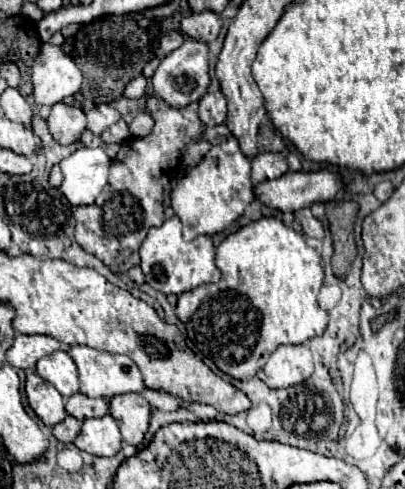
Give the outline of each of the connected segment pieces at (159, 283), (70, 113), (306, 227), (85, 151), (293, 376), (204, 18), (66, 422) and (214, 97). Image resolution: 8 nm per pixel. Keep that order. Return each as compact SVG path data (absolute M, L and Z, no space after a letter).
M179 217L165 219L161 227L151 227L145 241L139 249L141 269L145 275L145 283L149 283L155 291L165 295L183 293L187 289L195 289L203 283L219 281L219 269L215 269L215 247L209 235L199 235L191 241L185 241L181 235Z
M59 103L51 109L47 125L49 125L51 135L61 145L69 145L69 143L79 141L81 133L87 129L87 117L79 107Z
M299 209L293 213L295 215L295 221L299 221L299 225L303 227L303 233L305 235L311 235L311 237L317 237L317 239L323 239L323 225L321 221L317 221L309 209Z
M79 147L61 159L61 193L71 205L91 205L107 185L111 159L103 147Z
M279 345L263 367L265 383L273 389L299 385L313 375L313 355L307 345Z
M213 11L191 13L181 21L181 31L197 41L215 41L221 29L221 17Z
M67 415L61 423L57 423L57 425L53 427L53 435L55 435L61 443L71 443L71 441L77 437L77 433L79 433L79 425L81 425L79 419Z
M221 91L215 93L207 93L201 101L199 101L199 117L207 127L215 127L221 125L227 117L227 101L225 95Z

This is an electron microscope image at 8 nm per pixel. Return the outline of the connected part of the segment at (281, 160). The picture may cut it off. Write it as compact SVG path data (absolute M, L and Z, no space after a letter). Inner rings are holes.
M259 153L251 159L251 179L253 183L259 183L259 175L267 179L277 179L289 171L287 161L281 153ZM259 163L261 163L261 173L259 173Z

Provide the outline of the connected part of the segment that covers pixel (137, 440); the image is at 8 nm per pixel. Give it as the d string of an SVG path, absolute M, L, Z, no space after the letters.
M123 393L111 397L109 413L117 421L121 435L131 445L141 445L151 417L151 405L139 393Z

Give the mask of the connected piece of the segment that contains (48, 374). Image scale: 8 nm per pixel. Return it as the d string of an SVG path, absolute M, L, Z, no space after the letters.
M55 351L55 353L39 359L35 365L35 371L39 377L49 381L65 399L79 391L77 367L71 361L67 351Z

